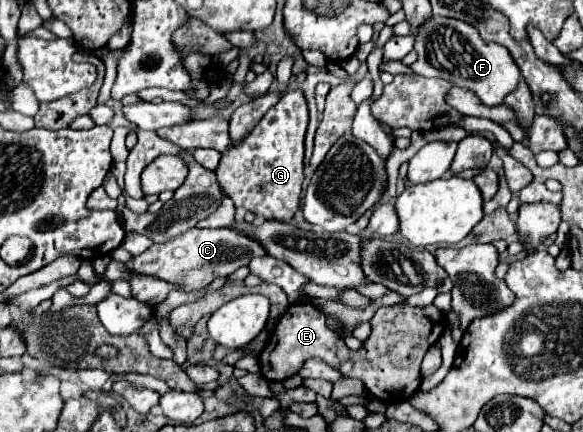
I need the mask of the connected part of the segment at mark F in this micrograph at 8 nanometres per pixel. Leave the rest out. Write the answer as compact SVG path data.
M431 16L417 28L413 38L415 38L415 52L419 58L409 68L415 74L445 78L459 88L475 92L477 98L487 106L501 104L505 94L509 94L509 90L513 90L513 86L517 86L521 78L519 66L511 58L509 50L505 50L505 46L501 44L485 42L479 36L477 28L473 28L467 22L455 18Z

